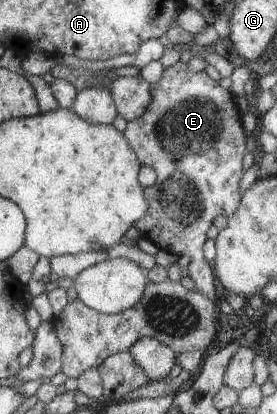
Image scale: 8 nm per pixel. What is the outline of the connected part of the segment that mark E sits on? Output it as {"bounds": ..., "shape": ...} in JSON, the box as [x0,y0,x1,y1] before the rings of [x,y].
{"bounds":[124,62,247,298],"shape":[[[178,62],[175,65],[165,67],[162,78],[154,84],[151,84],[150,92],[151,99],[144,111],[144,114],[141,114],[138,118],[132,119],[127,122],[127,127],[124,130],[124,136],[126,140],[130,143],[132,150],[136,153],[136,156],[140,159],[140,162],[143,165],[151,166],[154,168],[157,174],[157,179],[154,185],[145,188],[144,194],[149,202],[149,210],[147,213],[138,221],[136,221],[133,226],[138,228],[140,231],[140,236],[143,238],[148,238],[151,240],[159,249],[166,250],[176,256],[188,255],[190,256],[191,263],[187,266],[189,270],[189,276],[194,282],[194,291],[198,291],[200,294],[206,295],[208,298],[215,298],[216,294],[216,280],[214,280],[213,266],[208,262],[207,258],[204,256],[204,243],[207,241],[206,232],[210,230],[212,226],[212,220],[218,215],[230,216],[235,210],[236,207],[240,204],[241,194],[240,194],[240,180],[245,172],[243,168],[243,158],[247,153],[246,149],[246,137],[244,133],[244,128],[242,127],[242,116],[240,114],[239,108],[234,100],[234,95],[223,89],[217,81],[210,78],[206,72],[199,71],[193,73],[188,71],[187,65],[183,62]]]}

